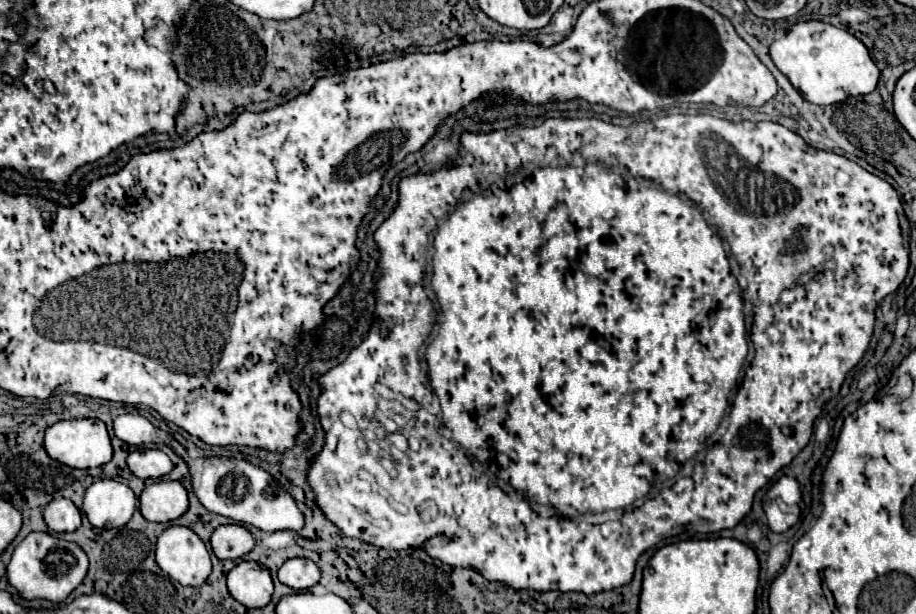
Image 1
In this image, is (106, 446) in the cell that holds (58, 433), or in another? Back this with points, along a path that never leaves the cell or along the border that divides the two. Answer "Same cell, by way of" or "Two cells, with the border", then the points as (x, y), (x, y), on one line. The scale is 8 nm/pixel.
Same cell, by way of (81, 443)

